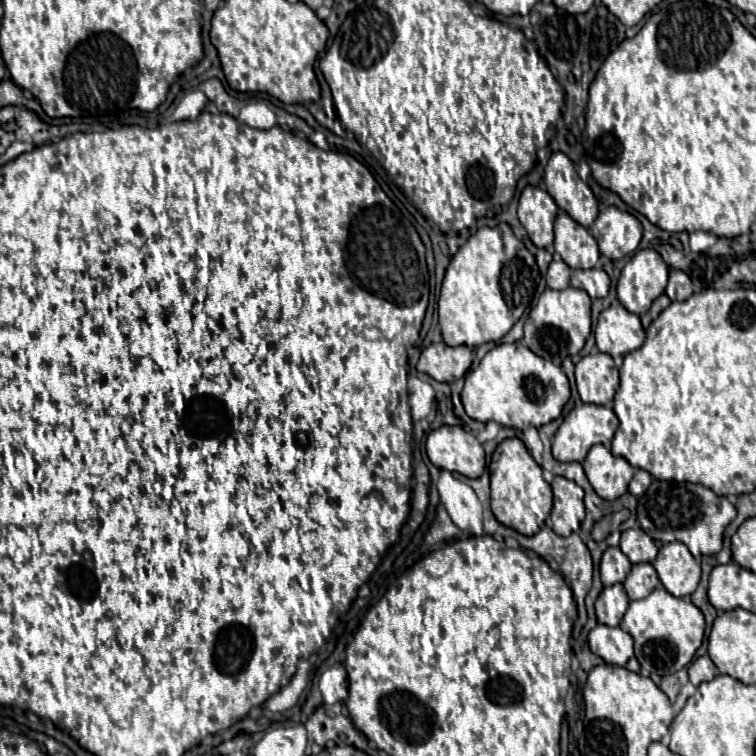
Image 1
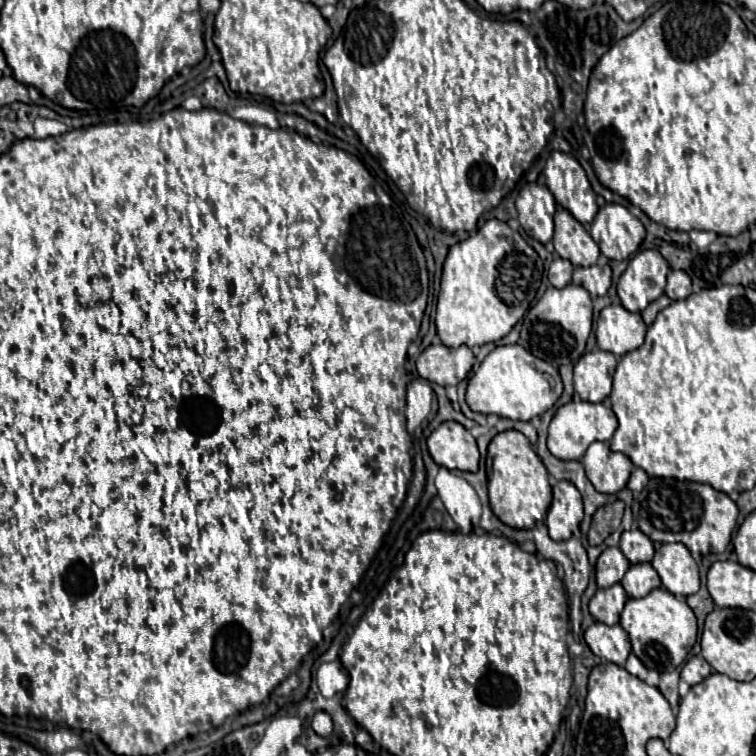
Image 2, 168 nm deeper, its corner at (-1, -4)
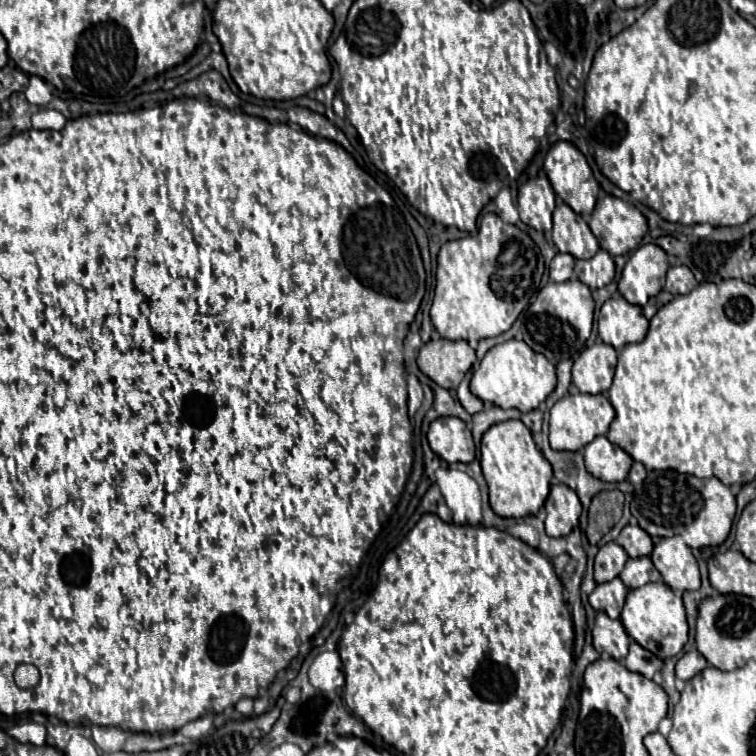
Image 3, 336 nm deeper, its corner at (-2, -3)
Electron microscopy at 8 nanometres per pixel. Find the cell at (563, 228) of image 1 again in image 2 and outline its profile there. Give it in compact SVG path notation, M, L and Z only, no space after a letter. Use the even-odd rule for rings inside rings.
M563 208L555 212L553 244L555 252L573 266L593 266L599 258L599 246L593 242L589 232L571 216L569 210Z

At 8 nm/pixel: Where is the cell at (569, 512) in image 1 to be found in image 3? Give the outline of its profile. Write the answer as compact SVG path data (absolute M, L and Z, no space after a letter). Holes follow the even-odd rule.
M552 485L550 495L546 499L546 535L548 537L564 537L570 535L578 525L582 512L580 499L568 485Z

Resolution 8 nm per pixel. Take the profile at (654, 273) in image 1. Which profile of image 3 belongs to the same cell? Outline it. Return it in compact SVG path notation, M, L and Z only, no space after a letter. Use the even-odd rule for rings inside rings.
M654 243L642 245L626 261L622 277L618 281L618 291L628 303L644 307L650 297L662 291L668 267L668 255L662 247Z

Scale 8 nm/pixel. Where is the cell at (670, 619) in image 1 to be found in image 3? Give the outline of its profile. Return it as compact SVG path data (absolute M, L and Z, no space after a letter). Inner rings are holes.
M648 583L640 589L632 589L626 597L626 605L622 609L620 621L626 633L646 651L654 653L662 661L678 655L688 643L688 621L682 597L676 595L664 583Z

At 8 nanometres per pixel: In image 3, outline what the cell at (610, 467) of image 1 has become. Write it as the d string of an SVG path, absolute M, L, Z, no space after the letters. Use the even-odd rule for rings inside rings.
M596 437L596 441L584 449L584 461L588 473L604 483L624 481L634 463L626 451L622 451L618 445L612 445L606 437Z

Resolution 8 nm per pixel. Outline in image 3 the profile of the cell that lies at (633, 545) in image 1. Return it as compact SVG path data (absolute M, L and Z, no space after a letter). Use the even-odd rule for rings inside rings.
M626 525L618 539L618 545L624 547L624 551L634 559L634 557L648 557L652 553L652 539L648 537L648 533L644 533L644 529L640 529L638 525Z

